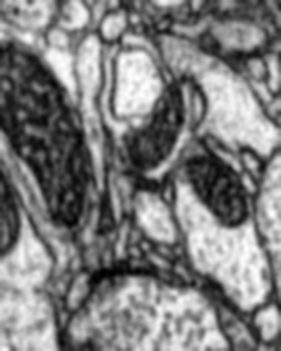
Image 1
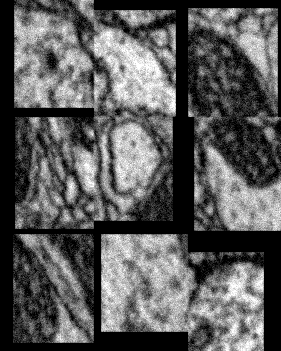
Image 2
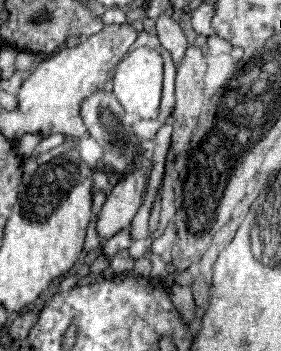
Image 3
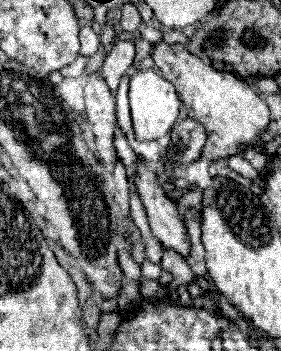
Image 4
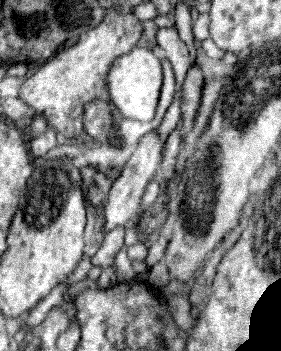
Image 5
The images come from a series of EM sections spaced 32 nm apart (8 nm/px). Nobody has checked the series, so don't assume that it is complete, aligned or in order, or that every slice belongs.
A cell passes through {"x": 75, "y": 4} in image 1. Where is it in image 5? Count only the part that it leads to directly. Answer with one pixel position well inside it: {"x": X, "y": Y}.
{"x": 199, "y": 30}

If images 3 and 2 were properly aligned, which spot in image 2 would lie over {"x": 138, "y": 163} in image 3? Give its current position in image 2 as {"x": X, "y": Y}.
{"x": 73, "y": 127}

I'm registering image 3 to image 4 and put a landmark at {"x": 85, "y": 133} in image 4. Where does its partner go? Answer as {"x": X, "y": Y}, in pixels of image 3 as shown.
{"x": 205, "y": 110}

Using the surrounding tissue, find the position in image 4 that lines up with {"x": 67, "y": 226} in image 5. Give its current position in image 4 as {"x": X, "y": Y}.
{"x": 223, "y": 246}

